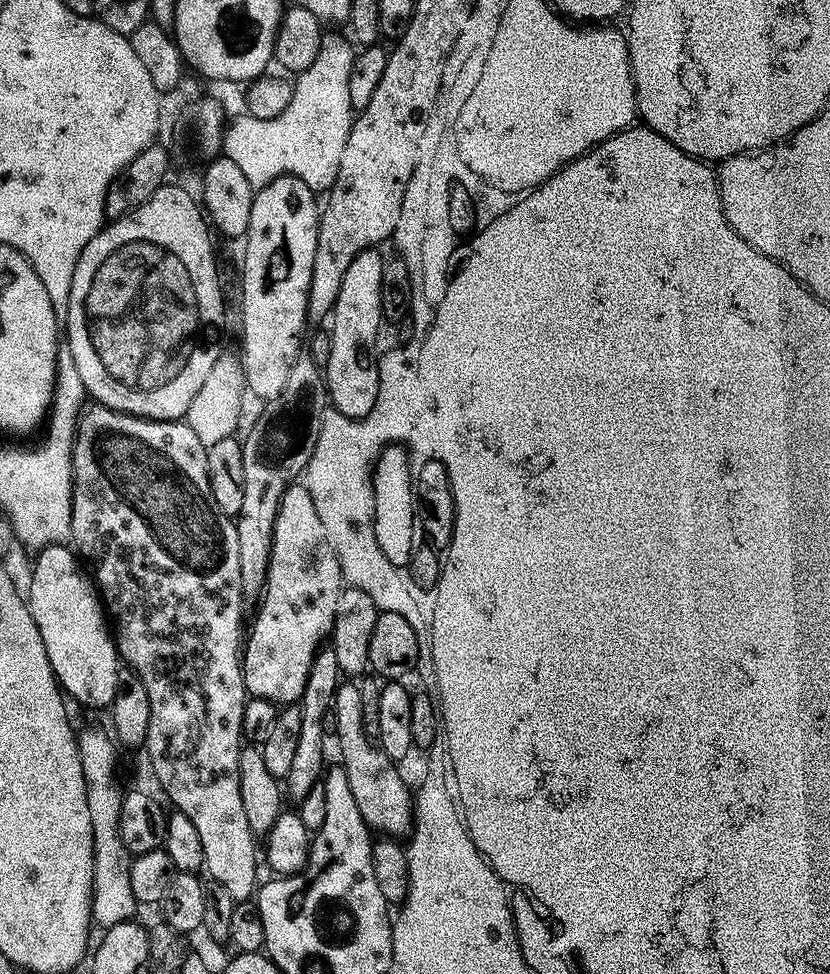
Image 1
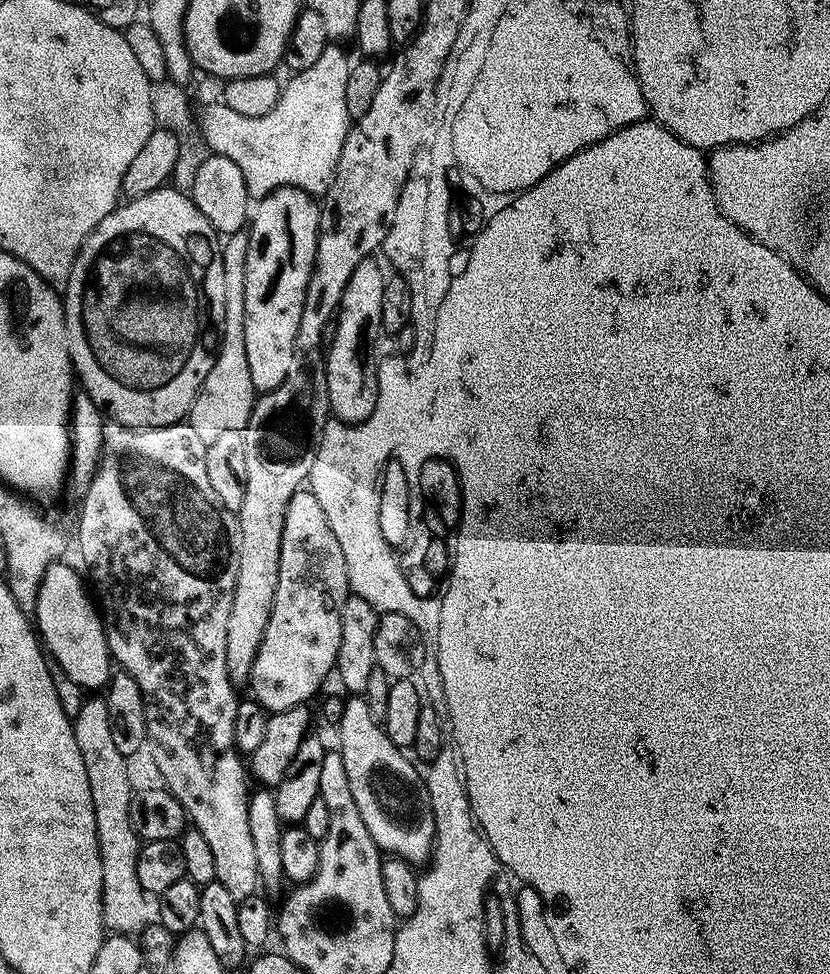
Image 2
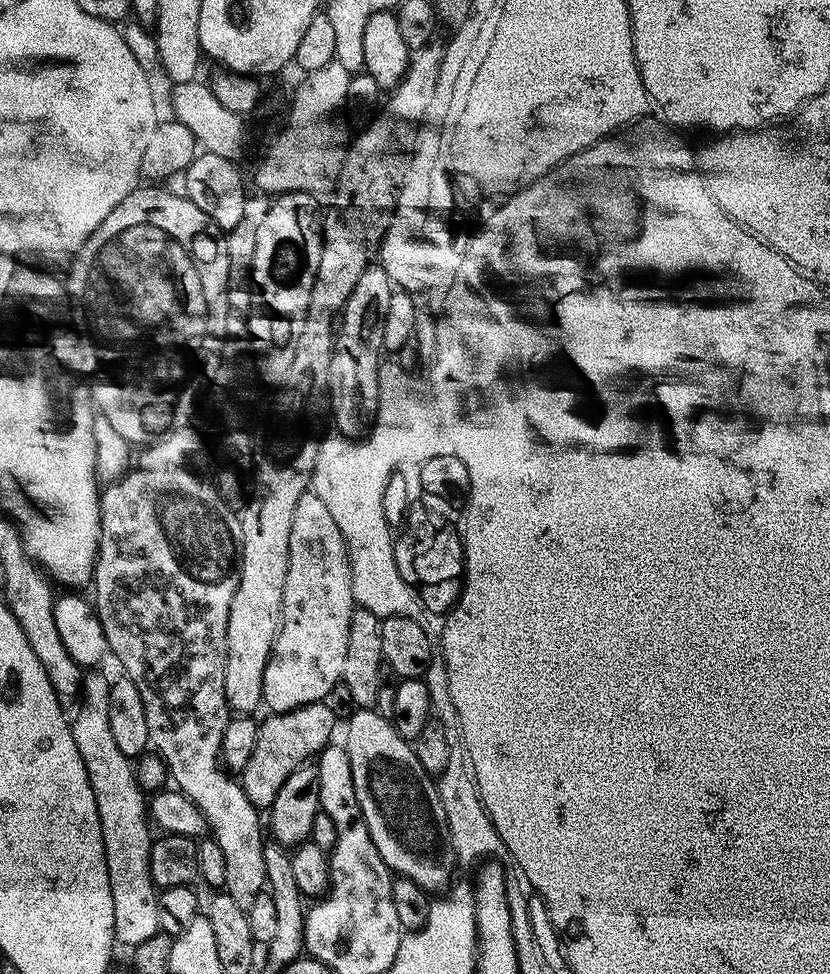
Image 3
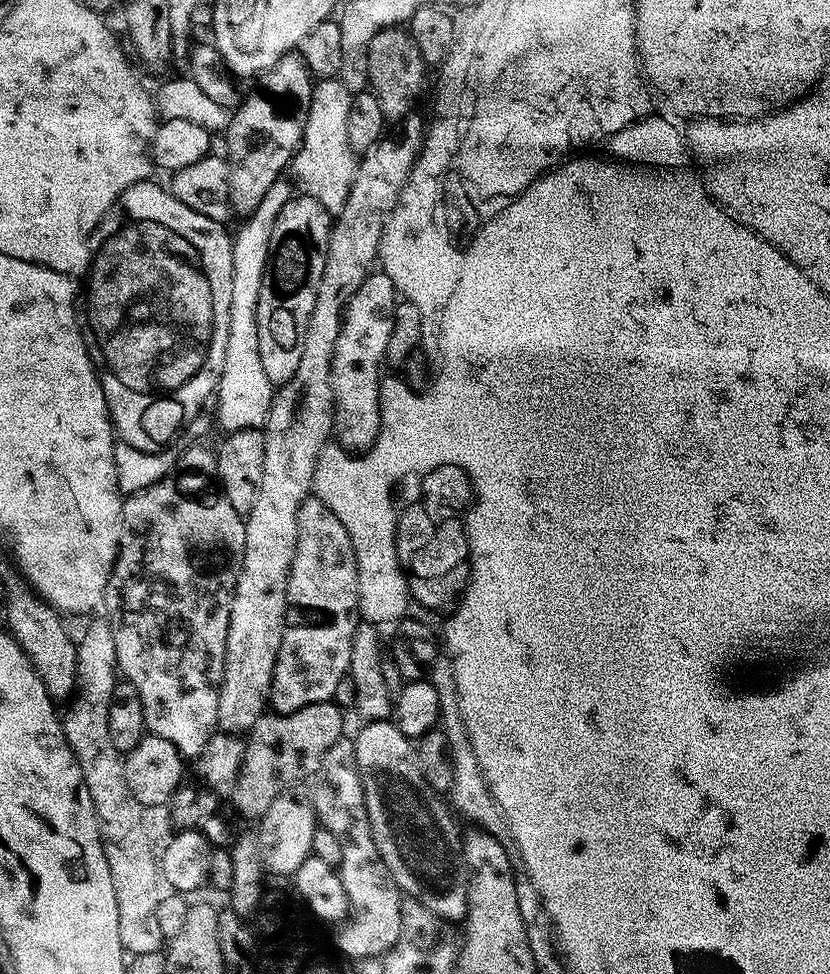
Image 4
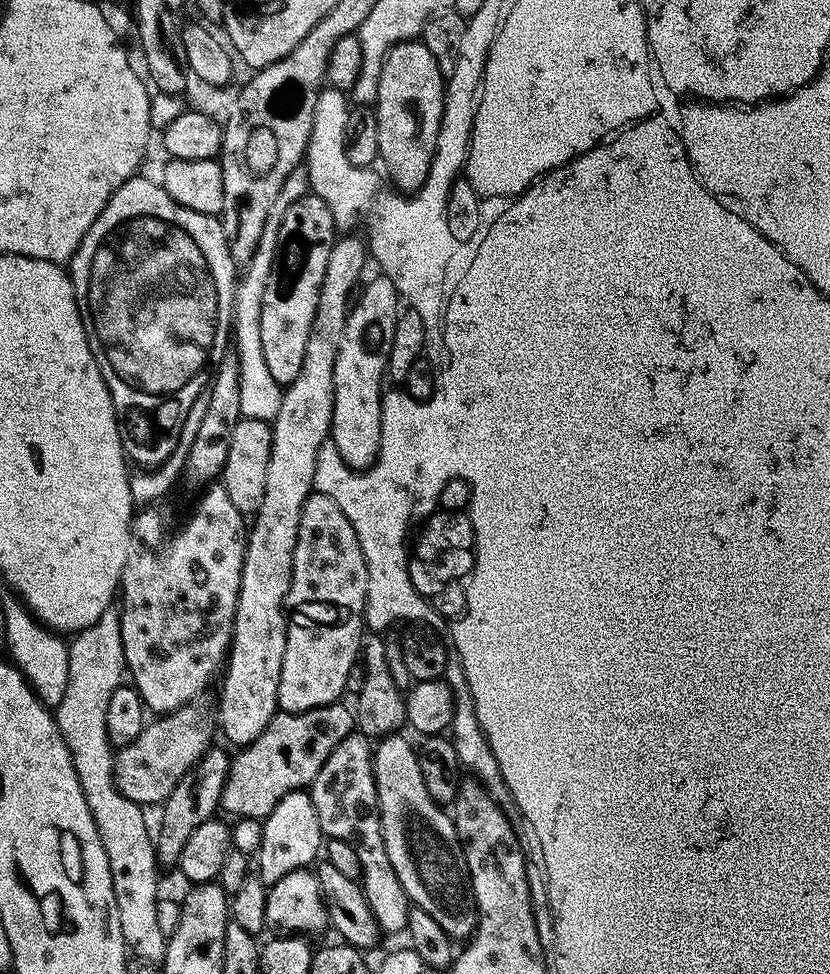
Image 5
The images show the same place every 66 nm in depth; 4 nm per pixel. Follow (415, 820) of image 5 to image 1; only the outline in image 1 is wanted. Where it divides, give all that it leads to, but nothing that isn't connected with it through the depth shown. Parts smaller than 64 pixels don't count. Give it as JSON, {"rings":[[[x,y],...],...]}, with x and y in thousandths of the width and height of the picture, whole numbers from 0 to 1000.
{"rings":[[[424,700],[411,701],[402,731],[407,735],[407,754],[405,760],[410,768],[414,771],[414,789],[419,792],[419,809],[424,812],[424,821],[428,833],[436,836],[436,840],[443,845],[443,849],[457,855],[467,857],[472,860],[484,860],[493,857],[499,849],[499,817],[492,814],[492,805],[482,798],[478,781],[470,779],[469,776],[447,759],[443,758],[437,743],[437,723],[434,706]]]}

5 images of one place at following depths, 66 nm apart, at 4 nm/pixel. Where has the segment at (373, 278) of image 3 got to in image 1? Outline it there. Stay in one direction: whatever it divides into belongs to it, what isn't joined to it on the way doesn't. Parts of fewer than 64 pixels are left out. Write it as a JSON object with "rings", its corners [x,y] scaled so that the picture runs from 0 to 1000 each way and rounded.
{"rings":[[[449,257],[447,259],[437,259],[431,261],[431,265],[427,265],[427,269],[422,272],[422,277],[417,277],[417,285],[412,289],[412,300],[407,302],[407,310],[405,316],[400,319],[398,325],[398,333],[401,333],[400,337],[400,358],[395,361],[395,378],[393,374],[393,397],[395,400],[395,409],[399,418],[412,424],[417,429],[423,431],[439,431],[448,424],[451,417],[455,413],[455,405],[458,403],[458,379],[454,374],[454,366],[451,361],[452,348],[455,344],[455,339],[465,332],[463,328],[463,315],[460,314],[460,281],[463,280],[463,272],[465,270],[464,264],[458,264],[457,258]]]}

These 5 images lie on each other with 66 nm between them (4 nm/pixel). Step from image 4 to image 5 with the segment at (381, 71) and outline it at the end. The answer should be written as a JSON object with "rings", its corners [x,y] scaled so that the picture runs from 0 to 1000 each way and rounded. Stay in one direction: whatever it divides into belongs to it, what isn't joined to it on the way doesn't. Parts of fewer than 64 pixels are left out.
{"rings":[[[498,43],[495,45],[481,45],[475,47],[470,51],[470,55],[465,60],[465,64],[460,68],[460,80],[455,84],[455,101],[451,108],[453,119],[455,123],[455,150],[458,151],[458,161],[460,168],[467,171],[467,177],[472,180],[472,185],[478,189],[481,196],[487,199],[500,199],[506,196],[506,192],[511,190],[511,187],[518,175],[520,174],[520,167],[525,161],[525,151],[528,150],[528,142],[530,141],[530,134],[535,128],[535,111],[534,111],[534,88],[533,88],[533,76],[528,73],[529,66],[523,55],[518,53],[514,47],[510,43]]]}

